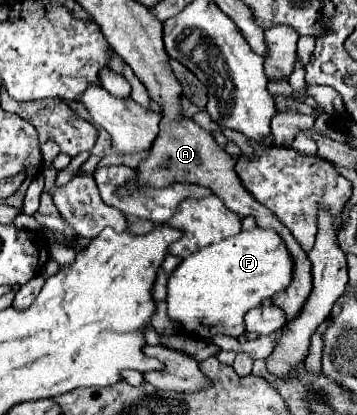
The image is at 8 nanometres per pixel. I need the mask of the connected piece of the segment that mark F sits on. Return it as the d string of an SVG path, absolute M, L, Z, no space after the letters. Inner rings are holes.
M254 228L248 232L240 232L236 236L224 238L212 246L200 248L196 254L184 258L168 278L168 318L176 322L182 332L192 338L212 340L214 334L226 334L238 338L244 334L244 314L262 304L264 298L272 298L274 292L288 288L292 280L292 256L284 246L284 240L274 230Z

